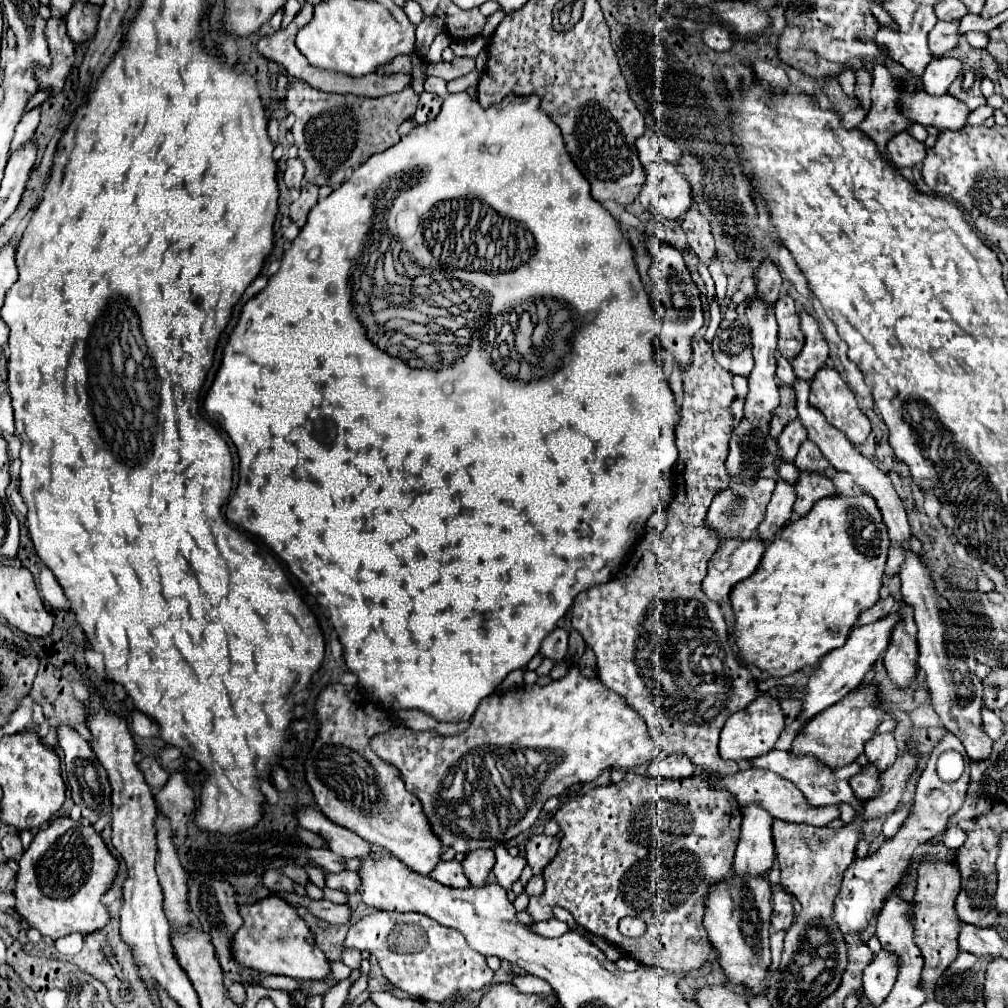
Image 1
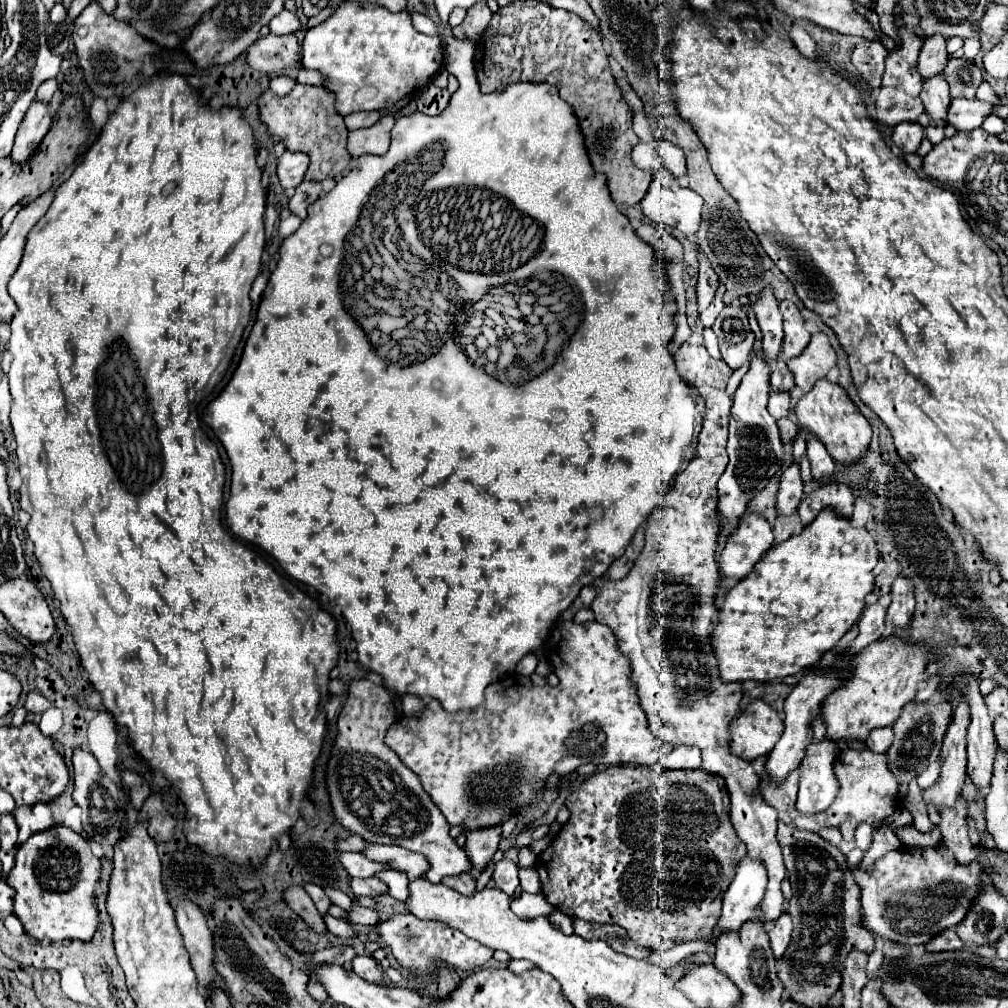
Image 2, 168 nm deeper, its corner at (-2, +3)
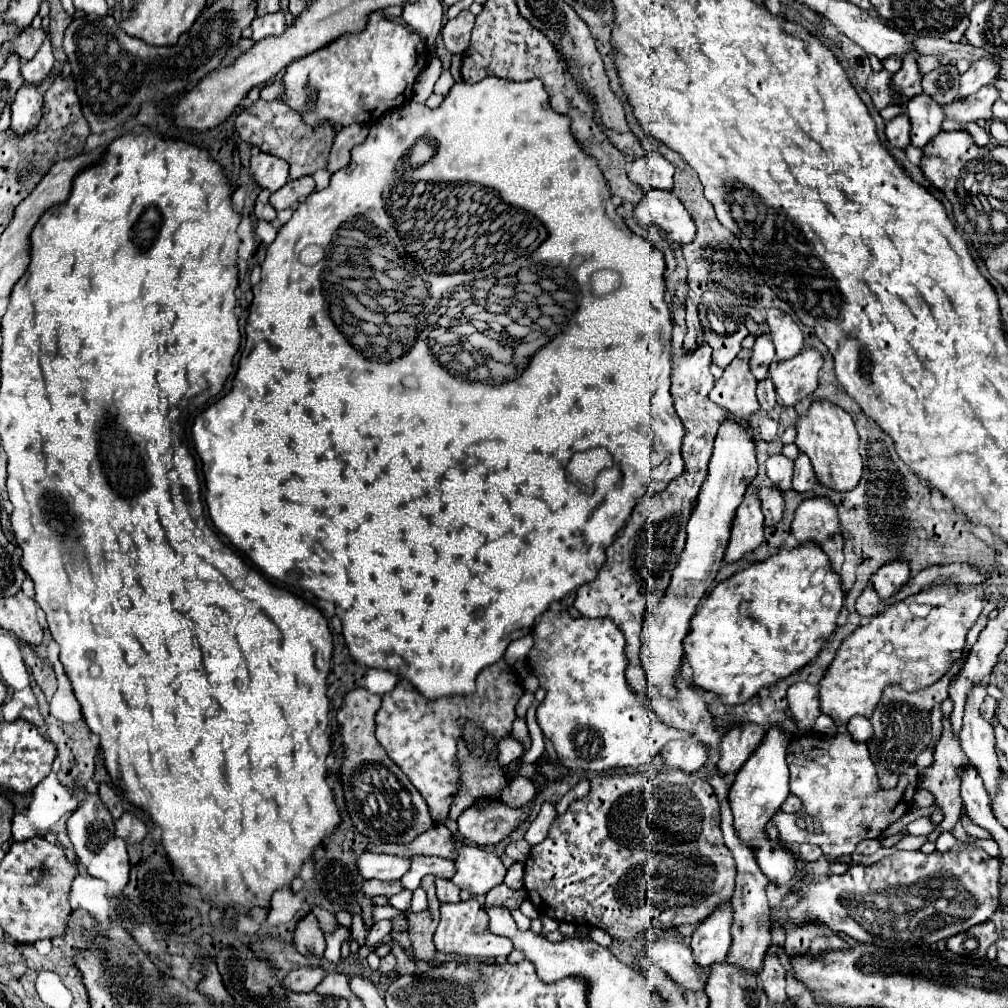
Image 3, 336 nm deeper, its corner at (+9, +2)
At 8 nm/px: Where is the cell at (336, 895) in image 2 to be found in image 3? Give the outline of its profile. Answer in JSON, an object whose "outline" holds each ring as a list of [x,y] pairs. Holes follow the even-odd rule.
{"outline":[[[353,914],[351,933],[354,940],[356,940],[360,947],[365,945],[365,939],[368,934],[361,916]]]}

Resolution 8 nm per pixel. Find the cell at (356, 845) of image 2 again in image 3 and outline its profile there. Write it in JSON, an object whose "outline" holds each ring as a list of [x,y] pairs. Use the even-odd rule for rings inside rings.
{"outline":[[[436,822],[432,828],[416,836],[408,844],[376,844],[368,848],[372,852],[386,852],[386,854],[396,854],[396,856],[442,856],[456,860],[458,856],[458,844],[454,842],[452,832],[442,824]]]}

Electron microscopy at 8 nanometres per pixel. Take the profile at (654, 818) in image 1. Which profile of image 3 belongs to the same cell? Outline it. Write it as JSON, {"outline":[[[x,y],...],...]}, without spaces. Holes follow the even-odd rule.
{"outline":[[[660,770],[660,772],[636,772],[636,774],[614,774],[614,776],[596,776],[590,780],[590,794],[582,800],[576,800],[568,806],[568,810],[552,822],[548,836],[544,842],[534,846],[530,850],[528,860],[524,862],[526,874],[524,874],[524,888],[528,892],[530,902],[536,906],[536,910],[542,916],[550,916],[558,922],[570,922],[574,926],[594,926],[606,930],[612,938],[620,942],[636,942],[640,940],[648,930],[652,928],[670,928],[670,926],[682,926],[682,924],[700,924],[718,904],[730,902],[734,892],[734,858],[730,856],[728,848],[722,844],[722,832],[720,832],[720,806],[718,798],[712,790],[712,786],[694,774],[680,772],[680,770]]]}

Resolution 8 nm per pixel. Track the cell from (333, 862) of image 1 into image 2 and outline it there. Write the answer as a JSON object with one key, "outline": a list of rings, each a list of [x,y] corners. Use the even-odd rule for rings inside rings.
{"outline":[[[341,851],[337,857],[339,857],[341,865],[345,867],[345,871],[347,871],[351,877],[373,877],[377,871],[387,869],[387,867],[381,865],[381,863],[369,861],[369,859],[363,857],[361,853],[347,853],[347,851]]]}

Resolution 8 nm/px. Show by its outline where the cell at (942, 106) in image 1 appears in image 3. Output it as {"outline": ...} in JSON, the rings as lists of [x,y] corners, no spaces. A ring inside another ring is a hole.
{"outline":[[[990,84],[964,102],[952,102],[944,106],[944,112],[948,118],[958,122],[976,122],[980,118],[992,120],[992,104],[996,100],[998,100],[998,90],[994,88],[994,84]]]}

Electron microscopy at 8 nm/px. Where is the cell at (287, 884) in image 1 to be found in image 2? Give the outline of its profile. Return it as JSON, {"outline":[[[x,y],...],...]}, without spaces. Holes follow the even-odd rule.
{"outline":[[[291,885],[291,887],[285,889],[283,897],[285,897],[287,905],[289,905],[299,917],[303,917],[303,921],[305,921],[307,925],[311,925],[311,929],[315,929],[315,931],[325,931],[323,917],[319,915],[319,911],[315,909],[311,897],[307,895],[307,891],[305,891],[303,887]]]}

